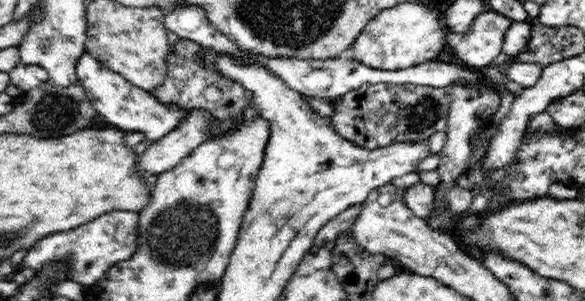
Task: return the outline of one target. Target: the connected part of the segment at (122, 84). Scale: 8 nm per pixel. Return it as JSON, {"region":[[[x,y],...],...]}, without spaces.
{"region":[[[87,52],[79,59],[76,67],[77,82],[85,90],[90,104],[99,112],[105,121],[124,131],[139,131],[146,139],[158,141],[181,126],[190,108],[179,107],[178,103],[163,103],[152,92],[133,85],[117,72],[107,69],[99,60]]]}

